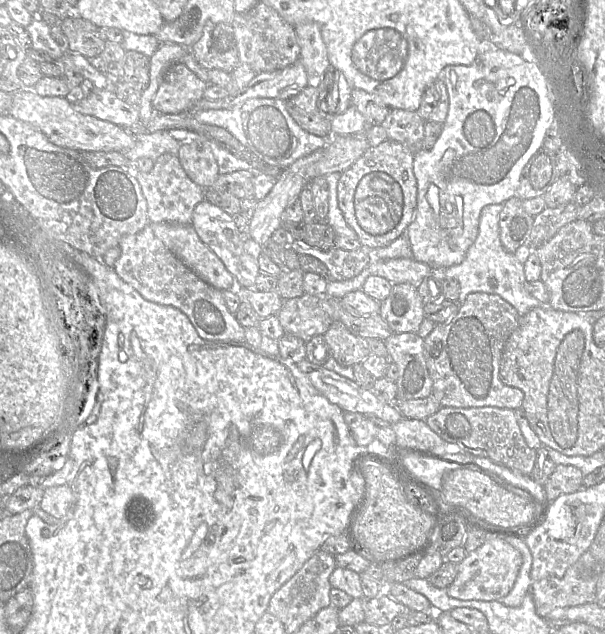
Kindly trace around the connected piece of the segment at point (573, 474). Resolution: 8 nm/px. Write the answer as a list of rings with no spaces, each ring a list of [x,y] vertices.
[[[557,465],[544,486],[547,499],[547,503],[541,503],[544,511],[548,509],[547,504],[559,496],[582,489],[584,477],[582,471],[573,465]]]

